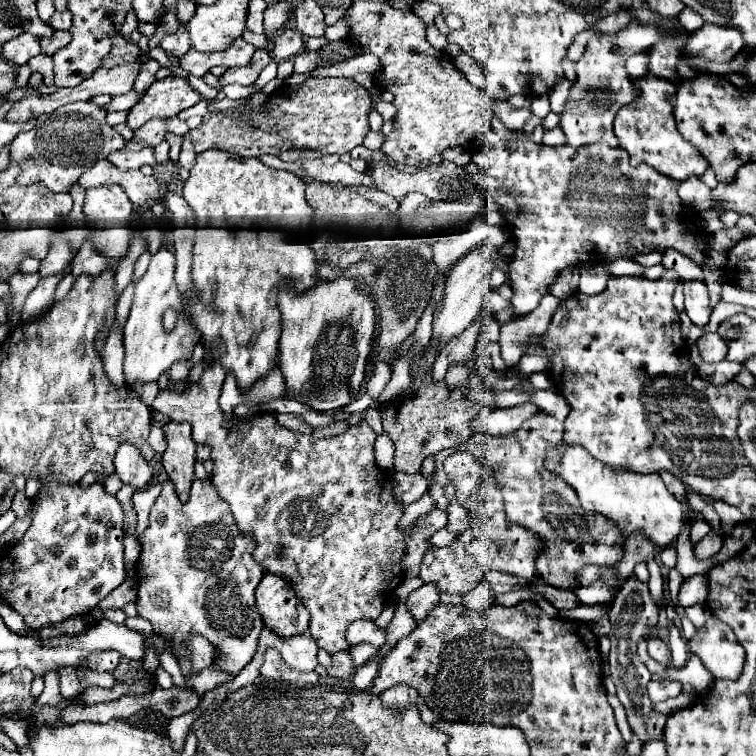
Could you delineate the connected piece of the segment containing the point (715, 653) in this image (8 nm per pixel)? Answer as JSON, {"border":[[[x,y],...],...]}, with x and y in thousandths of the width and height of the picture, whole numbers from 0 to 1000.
{"border":[[[939,816],[913,845],[913,861],[929,872],[947,898],[976,898],[984,880],[984,858],[968,829],[950,816]]]}

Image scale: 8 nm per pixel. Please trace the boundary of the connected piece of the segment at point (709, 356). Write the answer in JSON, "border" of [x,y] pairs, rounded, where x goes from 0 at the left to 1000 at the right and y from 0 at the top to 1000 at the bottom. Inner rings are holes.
{"border":[[[931,440],[923,451],[921,451],[926,470],[931,478],[944,480],[960,472],[960,454],[950,440]]]}

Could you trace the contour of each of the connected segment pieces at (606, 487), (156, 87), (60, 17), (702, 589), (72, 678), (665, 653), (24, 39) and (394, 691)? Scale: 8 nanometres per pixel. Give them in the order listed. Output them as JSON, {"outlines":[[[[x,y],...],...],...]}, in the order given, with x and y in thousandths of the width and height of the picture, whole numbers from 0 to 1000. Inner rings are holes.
{"outlines":[[[[754,589],[749,597],[728,597],[722,604],[722,618],[746,631],[746,636],[759,644],[770,671],[778,679],[794,679],[810,687],[828,710],[839,702],[852,702],[870,724],[878,724],[892,718],[899,702],[915,697],[918,692],[915,676],[902,673],[899,663],[881,647],[870,626],[847,628],[825,620],[807,620],[767,589]]],[[[220,102],[214,107],[204,107],[198,118],[188,126],[188,131],[169,149],[169,168],[175,173],[185,171],[198,157],[220,157],[230,155],[238,147],[259,139],[265,134],[265,123],[257,120],[246,104],[241,102]]],[[[87,12],[87,15],[74,15],[69,22],[66,22],[66,33],[71,38],[93,38],[95,33],[95,15]]],[[[919,761],[905,769],[897,786],[902,803],[907,804],[923,798],[933,798],[938,787],[935,765],[933,761]]],[[[85,882],[79,888],[79,917],[82,922],[101,922],[106,917],[106,898],[101,882]]],[[[860,843],[860,845],[857,845],[857,866],[860,866],[862,872],[868,872],[870,877],[876,877],[876,880],[884,880],[884,877],[886,877],[886,858],[884,858],[884,853],[881,853],[876,845],[870,845],[870,843]]],[[[37,44],[19,49],[16,54],[5,57],[5,62],[3,62],[3,75],[21,86],[37,83],[37,78],[50,70],[53,70],[53,54]]],[[[526,906],[526,909],[519,909],[519,911],[513,911],[513,914],[508,914],[505,919],[503,919],[503,925],[505,925],[505,930],[511,933],[511,935],[519,935],[519,938],[534,938],[537,933],[550,933],[550,927],[553,927],[553,917],[548,914],[548,911],[542,911],[542,909],[534,909],[534,906]]]]}

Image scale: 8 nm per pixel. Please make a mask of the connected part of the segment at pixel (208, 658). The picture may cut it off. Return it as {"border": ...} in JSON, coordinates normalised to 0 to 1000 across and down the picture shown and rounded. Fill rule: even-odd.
{"border":[[[251,840],[249,853],[251,853],[251,869],[254,869],[254,888],[267,888],[280,880],[283,858],[275,851],[275,845],[265,840]]]}

